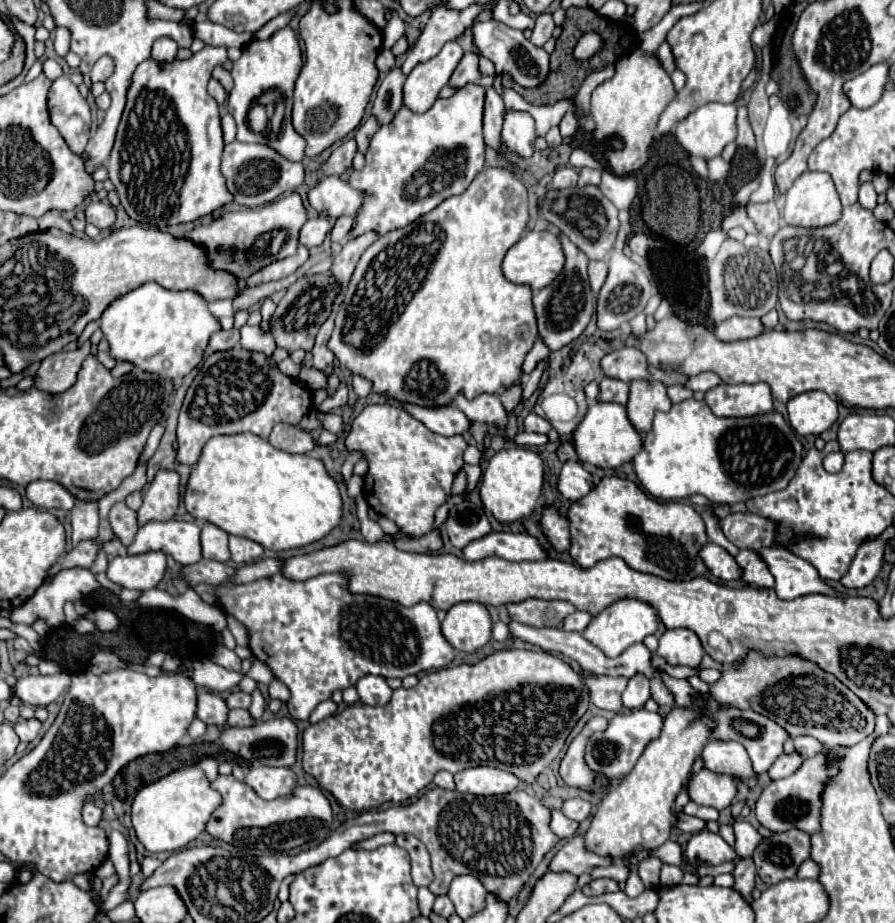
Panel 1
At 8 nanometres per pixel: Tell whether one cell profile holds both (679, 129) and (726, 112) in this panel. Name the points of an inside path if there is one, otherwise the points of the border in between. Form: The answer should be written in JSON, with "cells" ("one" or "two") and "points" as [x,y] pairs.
{"cells":"one","points":[[684,136]]}

